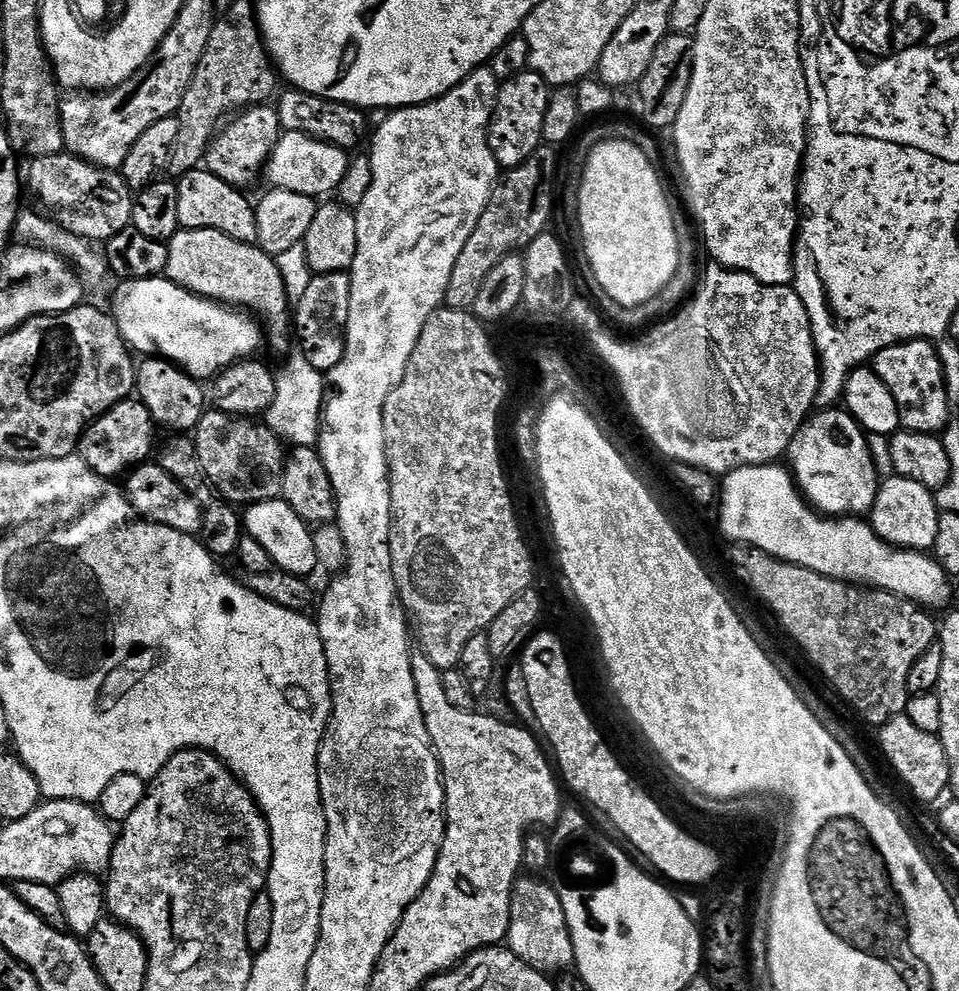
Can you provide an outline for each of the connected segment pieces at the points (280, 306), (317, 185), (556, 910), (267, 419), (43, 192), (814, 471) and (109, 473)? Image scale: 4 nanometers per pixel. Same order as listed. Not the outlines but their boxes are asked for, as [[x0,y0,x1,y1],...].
[[167,229,292,353],[266,132,350,198],[506,874,576,974],[264,350,325,447],[26,150,134,242],[786,406,878,518],[78,398,158,478]]

